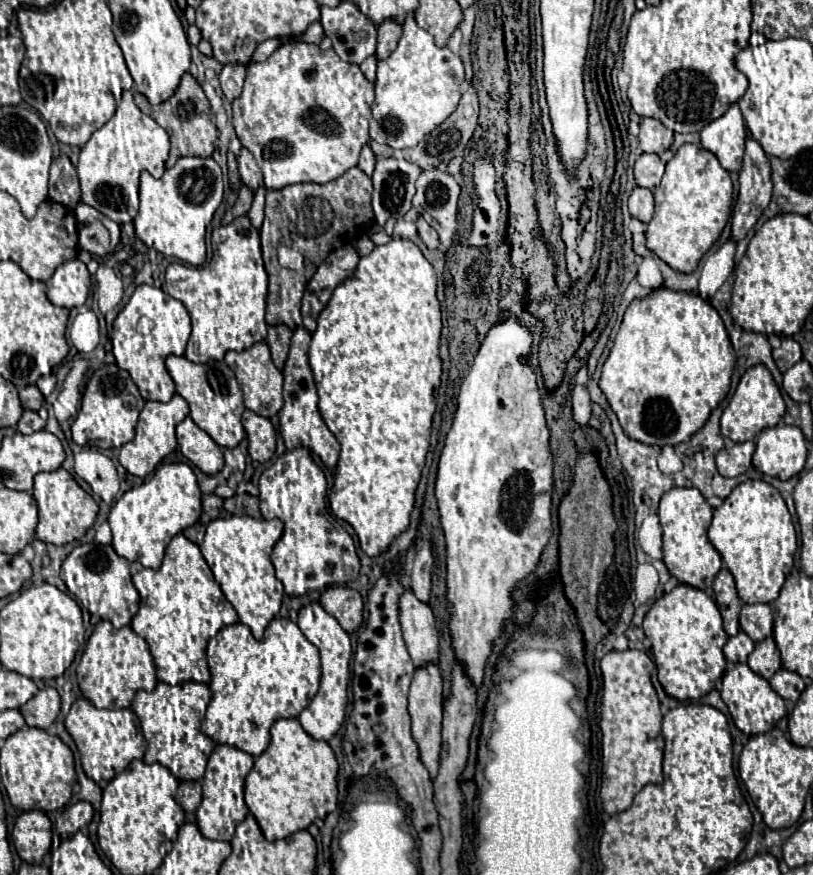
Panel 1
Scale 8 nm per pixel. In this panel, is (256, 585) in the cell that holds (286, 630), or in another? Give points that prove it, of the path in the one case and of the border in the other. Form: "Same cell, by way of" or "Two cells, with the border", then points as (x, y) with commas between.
Two cells, with the border (239, 621), (251, 629), (253, 636), (257, 640), (262, 640), (267, 626), (273, 621), (273, 618), (279, 615)

